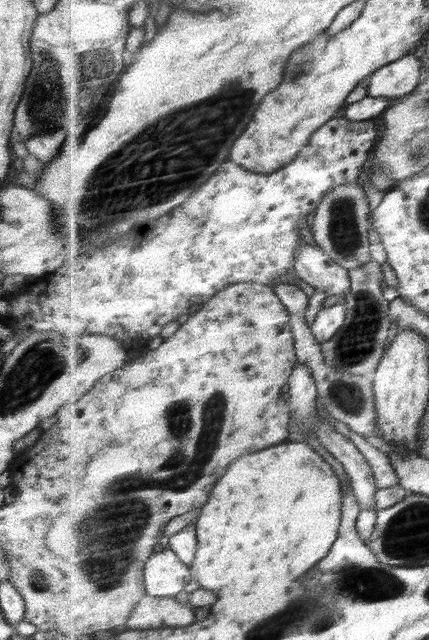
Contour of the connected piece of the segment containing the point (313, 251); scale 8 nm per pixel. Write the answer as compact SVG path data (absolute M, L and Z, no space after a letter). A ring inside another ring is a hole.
M318 243L301 248L295 269L303 281L330 297L344 295L353 284L351 270L336 263Z

